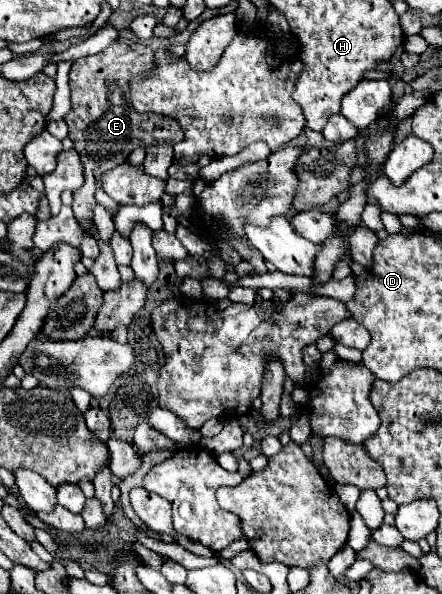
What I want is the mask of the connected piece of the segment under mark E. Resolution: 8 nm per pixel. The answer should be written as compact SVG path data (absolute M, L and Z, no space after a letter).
M119 42L109 44L103 52L79 58L69 72L71 88L71 110L65 116L69 126L69 138L75 144L75 150L81 154L85 166L85 184L73 192L73 212L81 228L89 234L87 222L93 218L95 190L101 186L101 176L123 164L135 148L151 148L159 144L177 144L183 140L181 126L177 120L161 114L139 114L131 104L129 82L135 76L151 72L155 66L155 54L145 44L135 44L127 48Z

